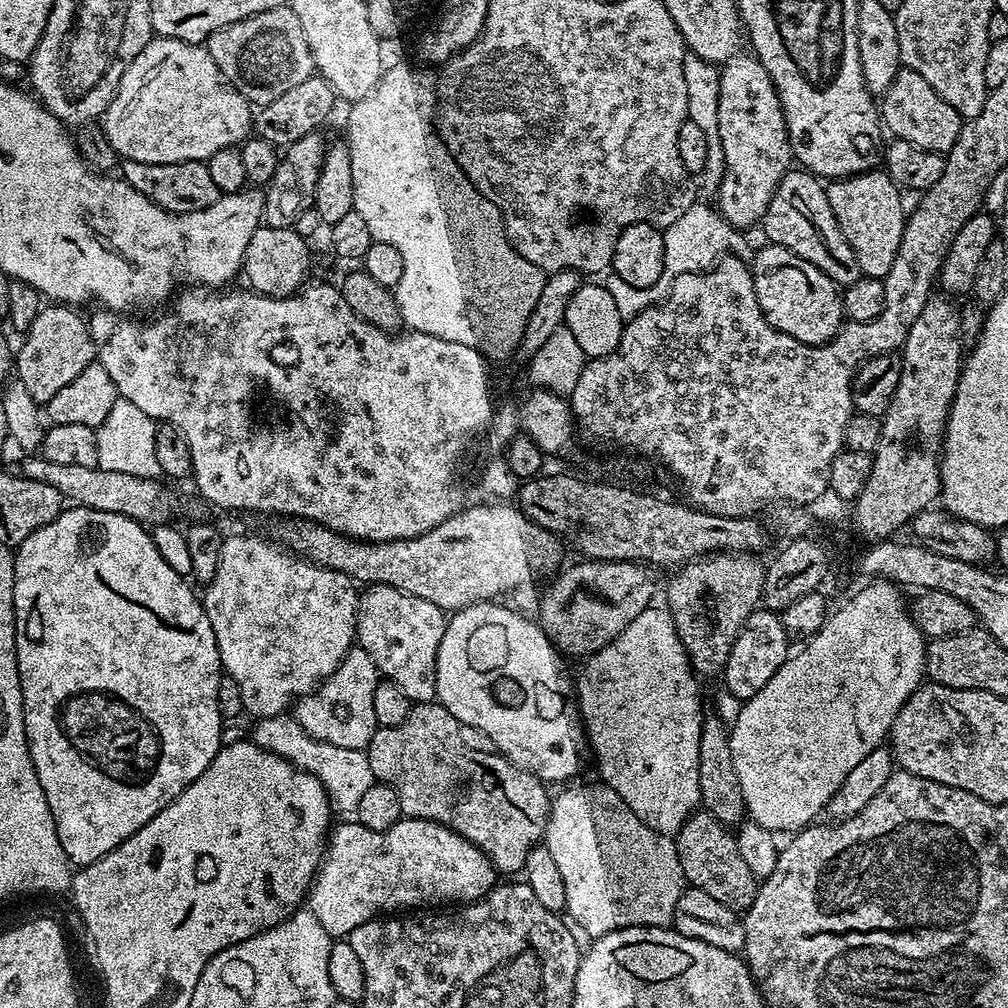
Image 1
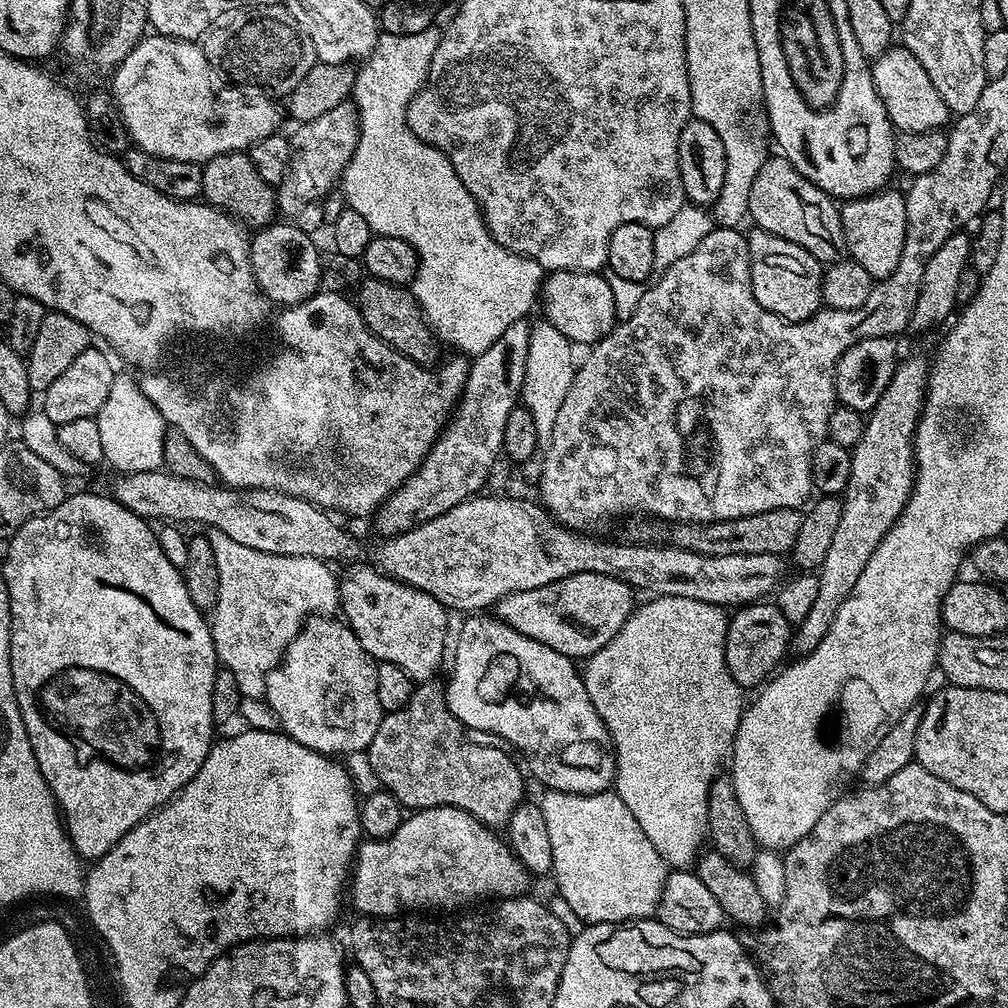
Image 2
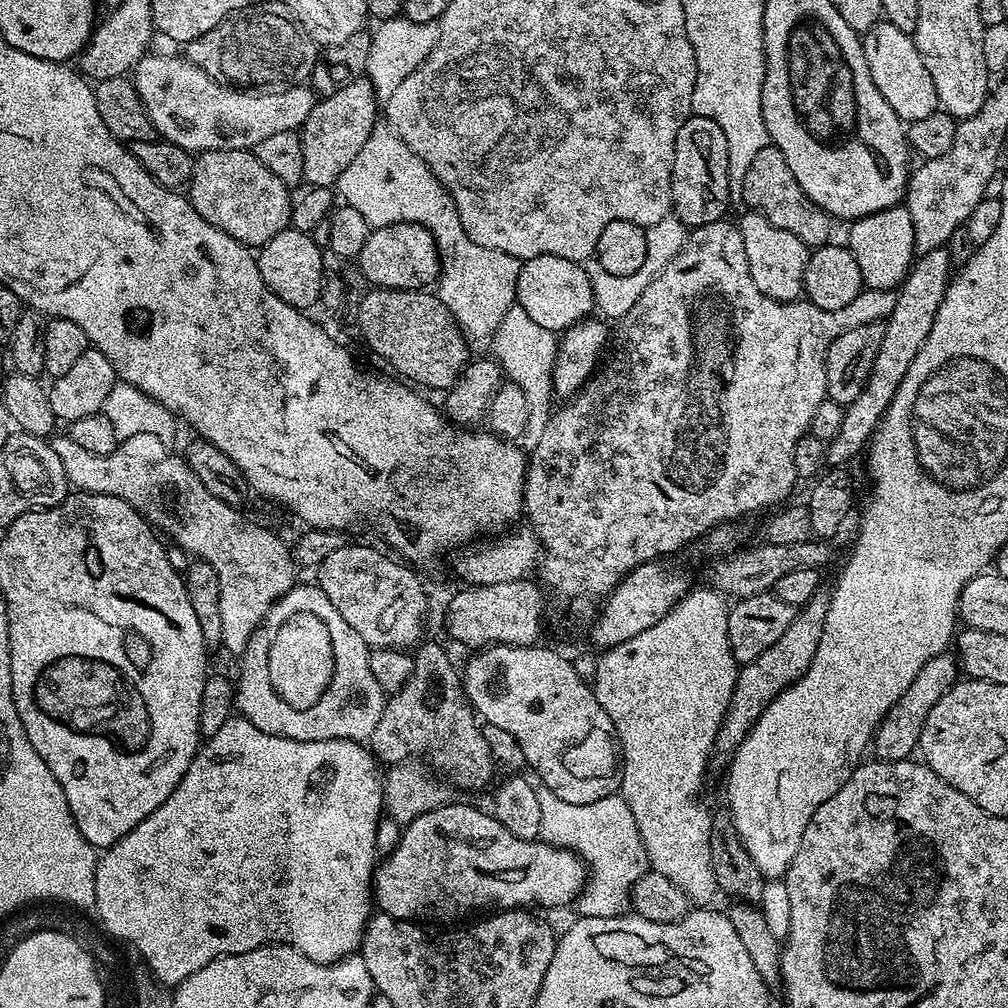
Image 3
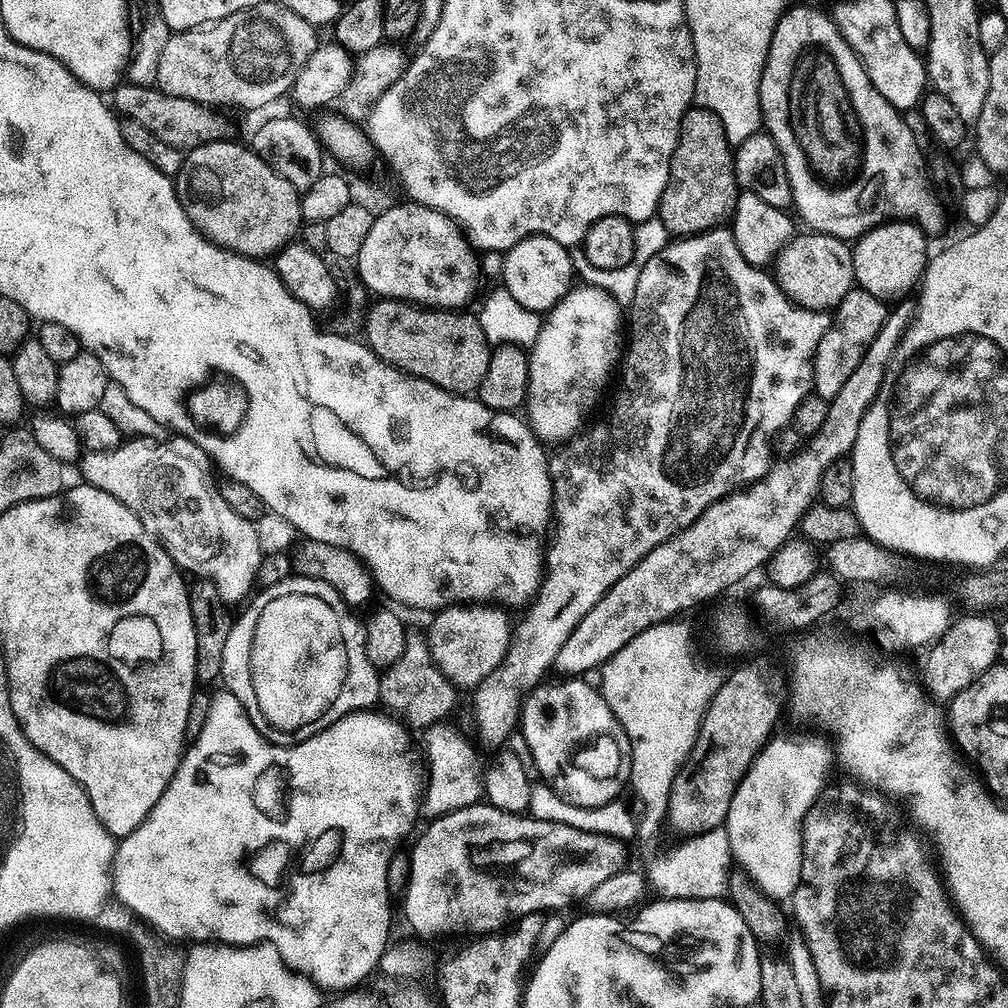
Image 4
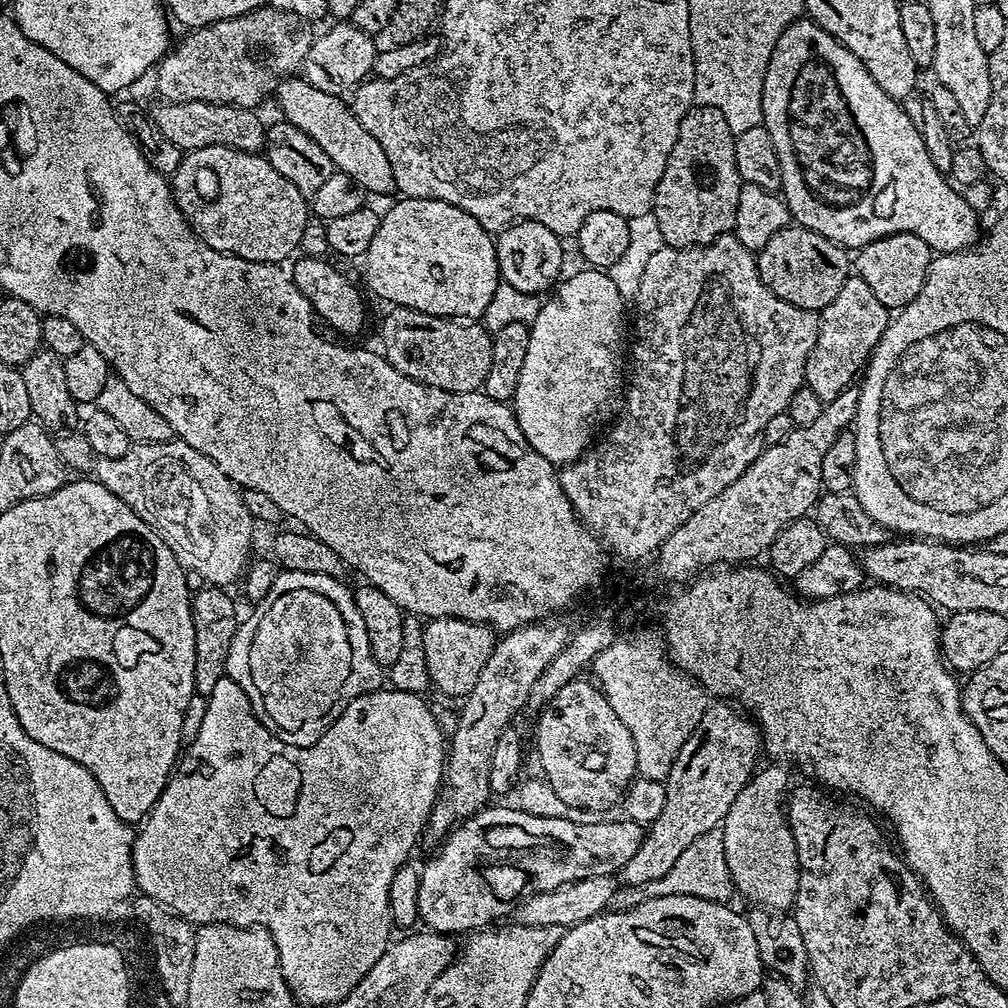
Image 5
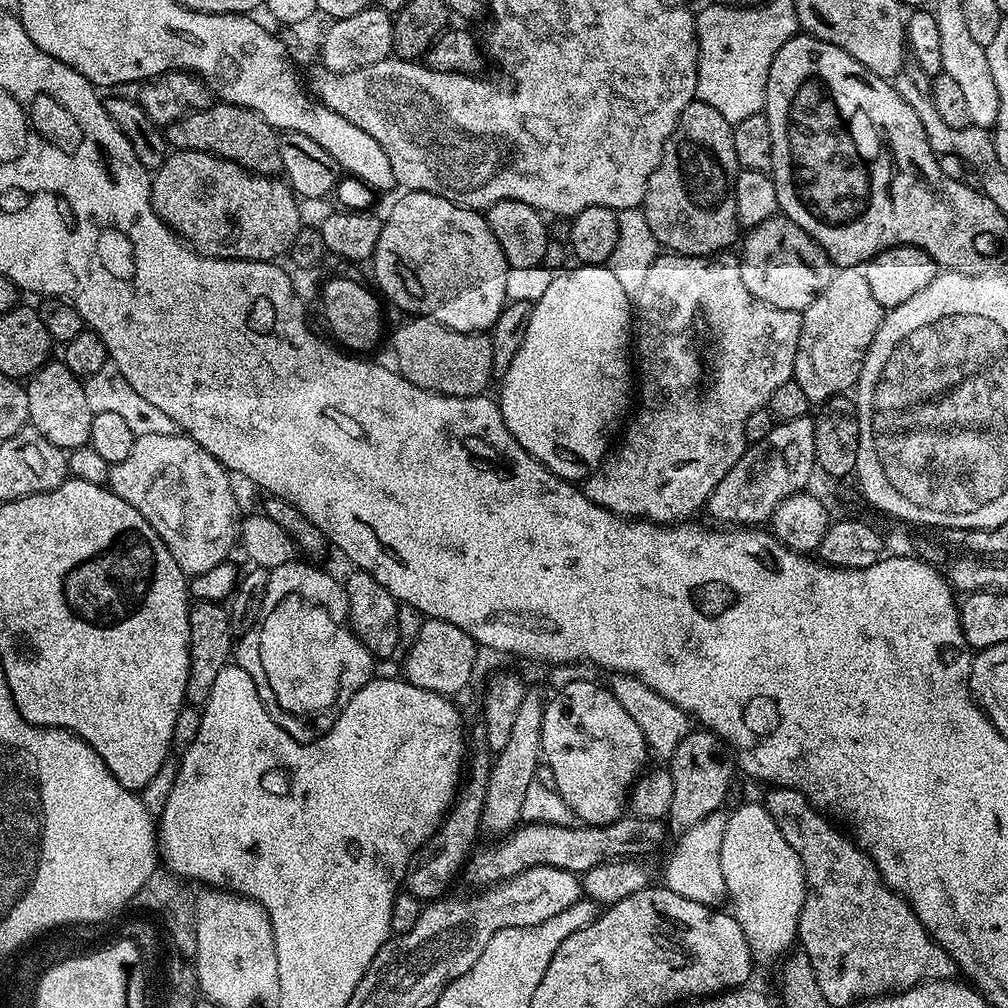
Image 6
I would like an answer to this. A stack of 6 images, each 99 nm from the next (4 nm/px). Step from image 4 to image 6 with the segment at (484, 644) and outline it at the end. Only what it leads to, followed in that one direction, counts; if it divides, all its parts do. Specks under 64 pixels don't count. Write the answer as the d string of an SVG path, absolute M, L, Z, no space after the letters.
M428 618L425 619L424 625L418 630L414 642L407 645L406 651L408 653L404 656L403 679L422 690L430 690L440 696L452 698L455 697L455 692L462 691L472 680L472 671L476 668L476 651L478 651L478 645L475 640L468 637L462 630L458 630L458 626L454 626L445 620Z

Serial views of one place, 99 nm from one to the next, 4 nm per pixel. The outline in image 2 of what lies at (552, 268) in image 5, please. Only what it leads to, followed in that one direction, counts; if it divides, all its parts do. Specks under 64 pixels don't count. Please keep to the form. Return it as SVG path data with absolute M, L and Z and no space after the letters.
M548 272L542 285L543 319L562 330L573 345L591 346L600 341L618 323L614 295L604 274L600 272Z

